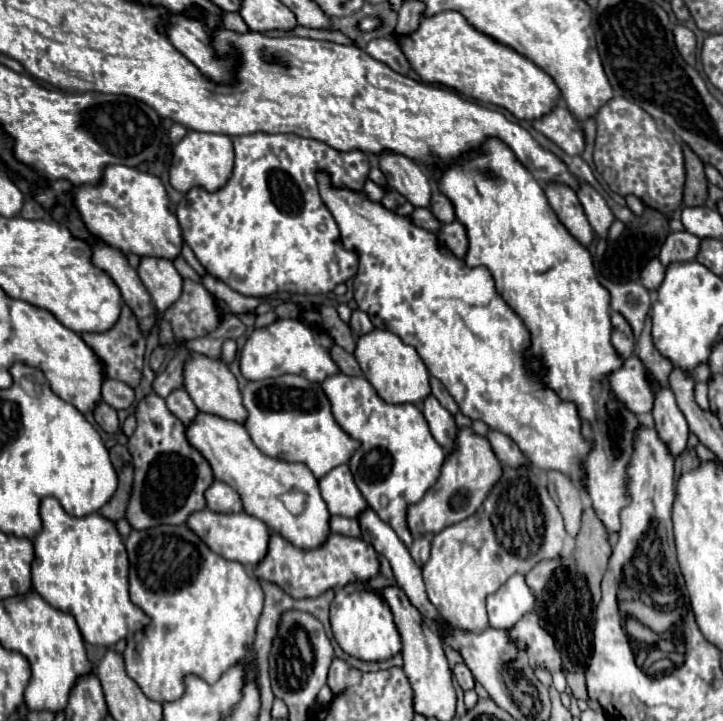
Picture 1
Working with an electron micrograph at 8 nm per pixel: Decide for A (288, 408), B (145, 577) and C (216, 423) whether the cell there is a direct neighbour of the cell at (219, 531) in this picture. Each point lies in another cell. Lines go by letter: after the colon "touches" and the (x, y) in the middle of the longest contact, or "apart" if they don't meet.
A: apart
B: touches (211, 549)
C: touches (257, 518)

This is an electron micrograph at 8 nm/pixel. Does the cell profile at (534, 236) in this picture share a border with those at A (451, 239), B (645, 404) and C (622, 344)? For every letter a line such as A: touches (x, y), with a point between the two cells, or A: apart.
A: touches (465, 234)
B: touches (615, 396)
C: touches (610, 340)

